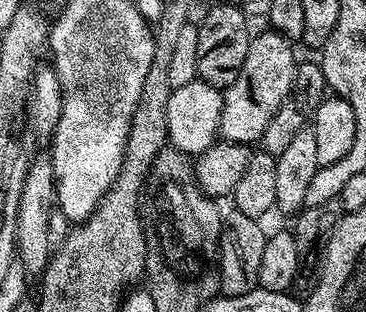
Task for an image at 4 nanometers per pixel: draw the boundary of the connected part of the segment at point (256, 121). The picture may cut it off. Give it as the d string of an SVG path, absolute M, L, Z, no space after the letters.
M264 29L261 35L252 35L250 49L246 49L246 61L238 77L229 87L223 88L224 104L220 118L219 138L226 143L246 143L256 145L270 125L270 117L278 113L278 105L286 101L292 92L292 82L298 56L292 52L293 44L278 31Z

